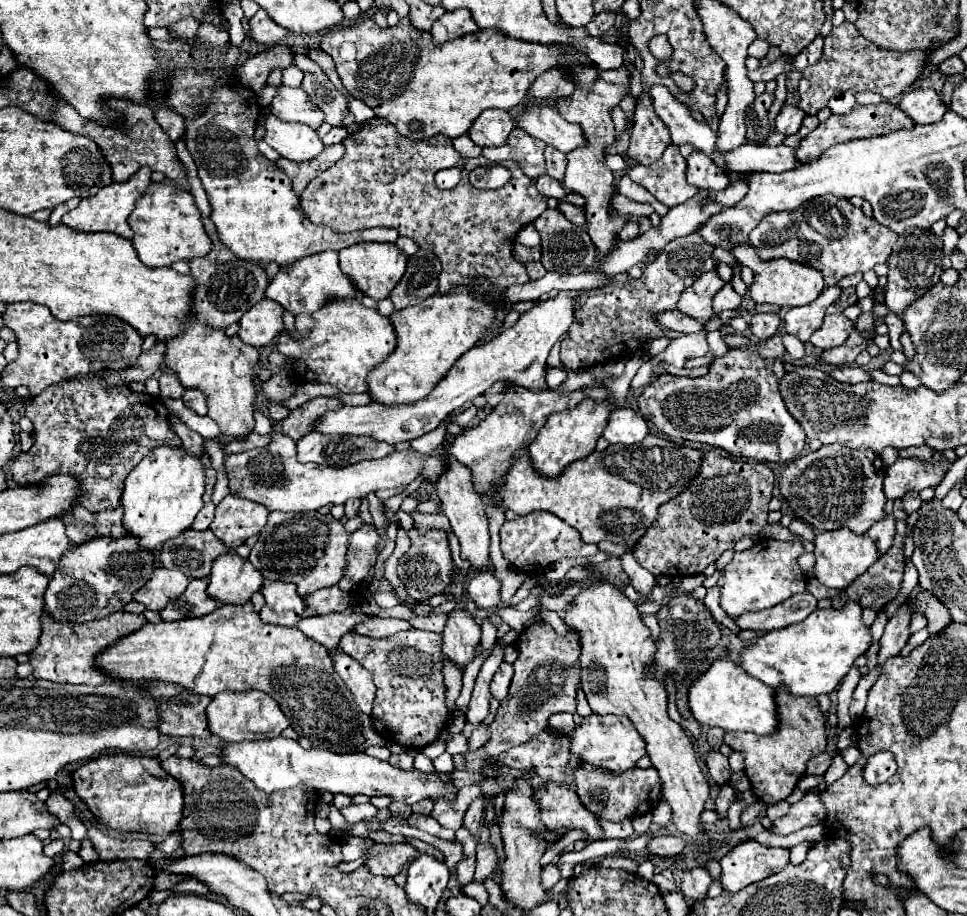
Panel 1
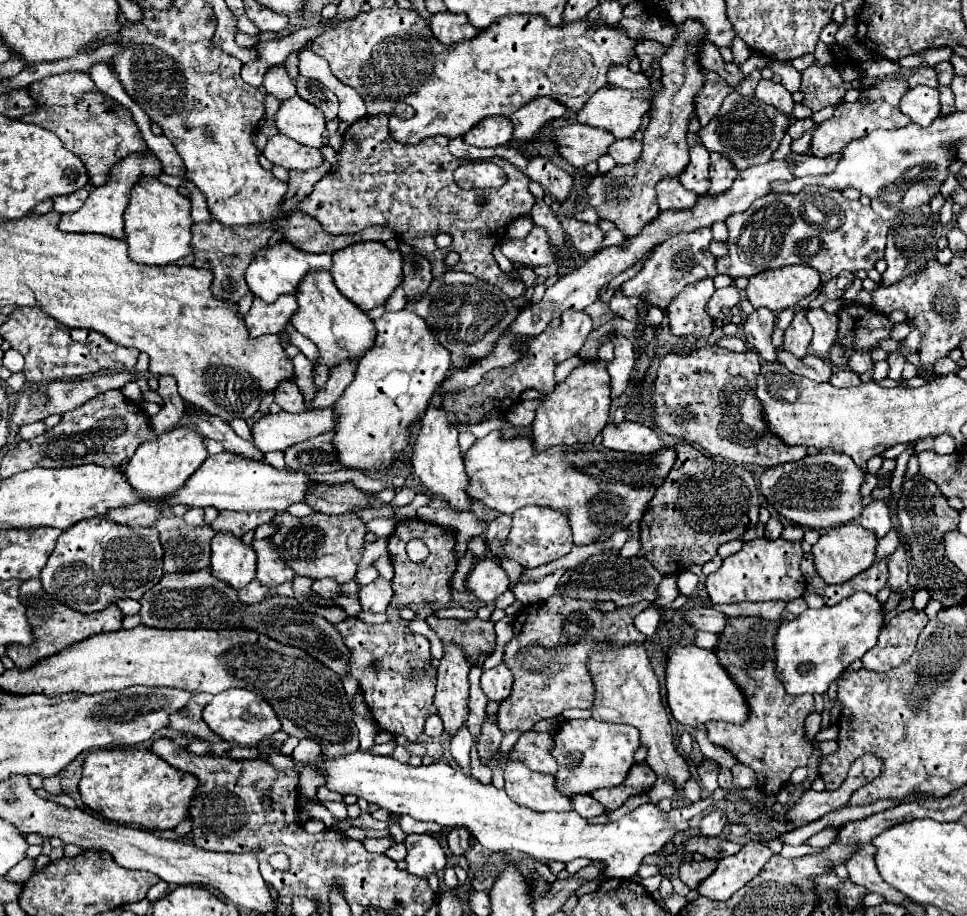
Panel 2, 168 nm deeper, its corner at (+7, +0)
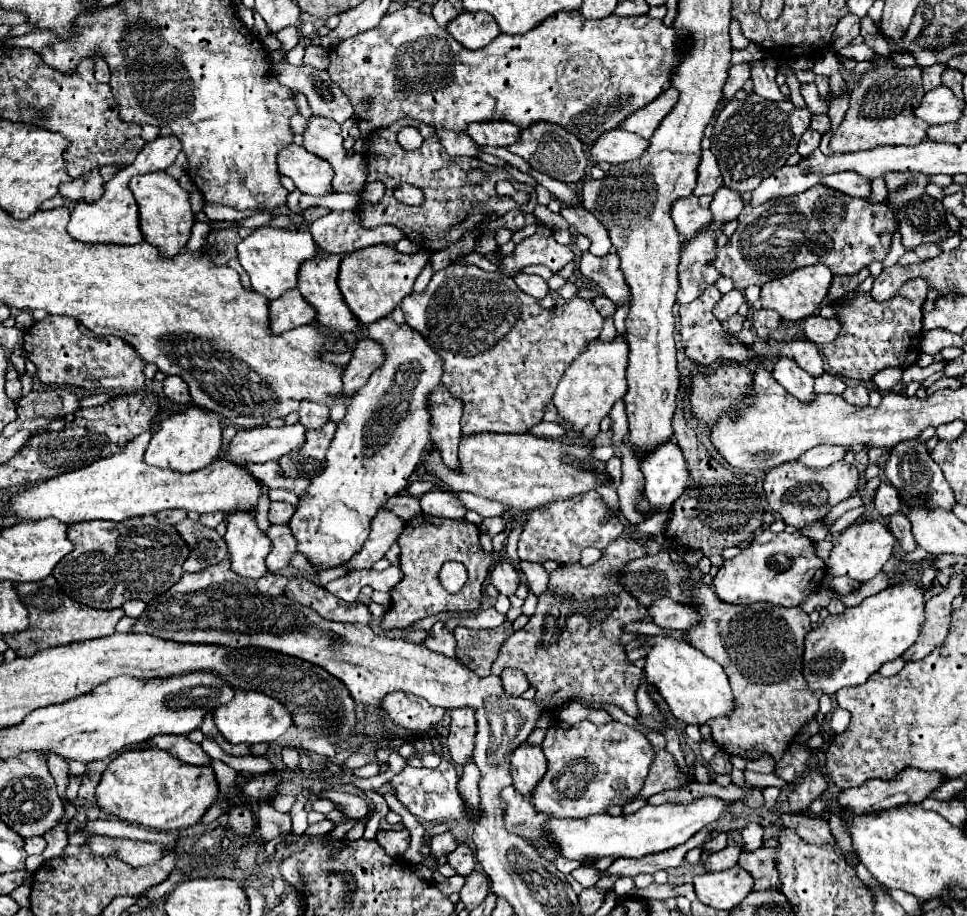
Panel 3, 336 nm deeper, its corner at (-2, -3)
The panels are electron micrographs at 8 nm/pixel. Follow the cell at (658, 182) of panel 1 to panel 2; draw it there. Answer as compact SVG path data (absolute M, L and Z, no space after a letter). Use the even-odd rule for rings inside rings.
M666 176L656 184L656 194L658 194L658 206L660 210L680 210L680 208L690 208L694 206L698 194L688 192L676 176Z

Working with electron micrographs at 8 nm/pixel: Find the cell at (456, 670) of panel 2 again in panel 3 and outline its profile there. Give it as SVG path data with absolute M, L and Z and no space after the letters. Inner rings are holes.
M469 707L451 713L451 729L447 735L447 749L457 765L467 765L473 753L475 739L475 711Z

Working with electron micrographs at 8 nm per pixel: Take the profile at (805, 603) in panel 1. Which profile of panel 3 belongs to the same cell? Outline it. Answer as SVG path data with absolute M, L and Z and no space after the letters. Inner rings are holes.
M659 599L659 603L651 603L647 613L653 617L653 623L663 629L689 629L699 623L699 613L691 607L683 607L681 603L671 603L671 599Z

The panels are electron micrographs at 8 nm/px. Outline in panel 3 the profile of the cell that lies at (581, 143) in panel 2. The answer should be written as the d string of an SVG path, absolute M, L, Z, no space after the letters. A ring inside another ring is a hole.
M613 129L613 131L607 131L607 135L603 133L595 141L595 145L591 147L591 157L593 161L625 163L625 161L639 159L639 155L647 151L647 147L649 147L647 139L623 129Z

